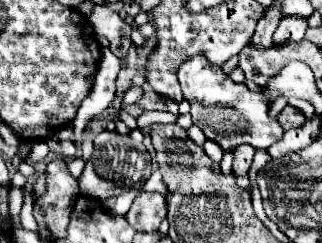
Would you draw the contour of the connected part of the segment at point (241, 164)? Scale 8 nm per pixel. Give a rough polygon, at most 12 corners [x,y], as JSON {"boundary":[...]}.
{"boundary":[[250,144],[234,150],[234,174],[242,188],[250,188],[248,170],[254,158]]}

